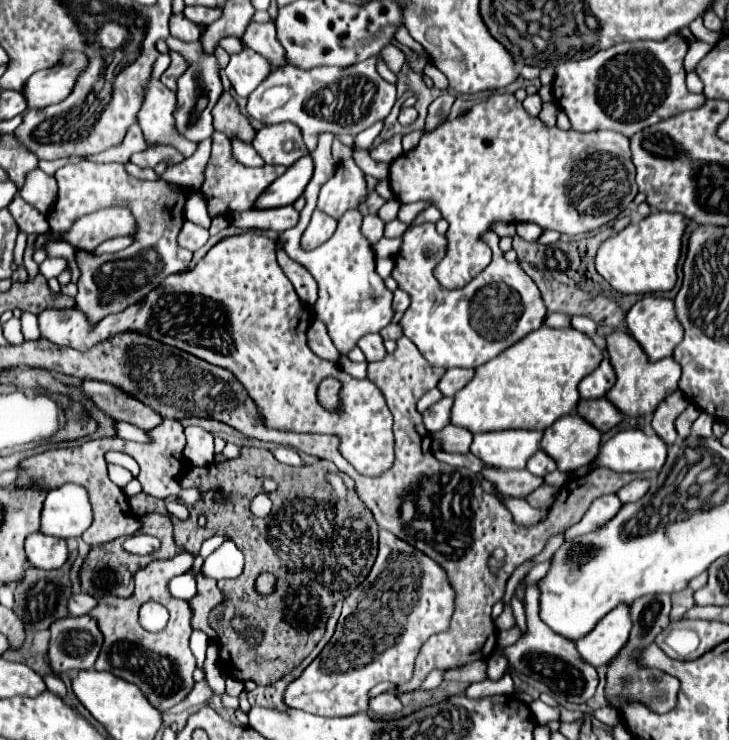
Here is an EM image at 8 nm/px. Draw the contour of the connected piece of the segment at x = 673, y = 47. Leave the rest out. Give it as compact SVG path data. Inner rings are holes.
M672 34L662 42L624 42L616 44L604 52L596 52L594 56L578 62L562 62L556 66L556 76L552 82L552 94L558 106L566 112L572 122L572 128L578 132L592 130L614 130L624 136L632 136L660 120L672 118L686 110L696 110L706 102L704 94L688 92L684 80L684 56L688 52L688 40L680 34Z

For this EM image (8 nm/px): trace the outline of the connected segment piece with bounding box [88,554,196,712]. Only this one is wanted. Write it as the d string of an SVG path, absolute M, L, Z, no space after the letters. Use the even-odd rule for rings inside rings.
M178 554L168 560L154 560L146 568L138 570L133 576L134 594L130 598L102 596L98 604L88 612L96 622L104 636L104 644L100 656L94 664L96 670L112 672L132 684L136 684L148 702L160 712L176 706L186 698L190 688L194 686L192 672L196 670L196 658L190 650L190 634L192 634L192 610L190 604L178 598L172 598L168 592L168 580L186 572L192 566L192 554ZM154 600L168 608L170 620L162 632L146 632L138 624L138 610L144 602Z

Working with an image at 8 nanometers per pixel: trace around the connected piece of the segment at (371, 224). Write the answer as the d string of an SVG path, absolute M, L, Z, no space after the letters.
M370 214L364 218L362 234L370 244L376 244L382 238L382 230L384 230L384 222L376 214Z

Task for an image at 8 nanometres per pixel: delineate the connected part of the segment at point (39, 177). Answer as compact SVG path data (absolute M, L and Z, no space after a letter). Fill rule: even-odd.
M36 168L28 174L26 186L20 190L20 196L42 214L48 214L56 202L57 191L56 179Z

